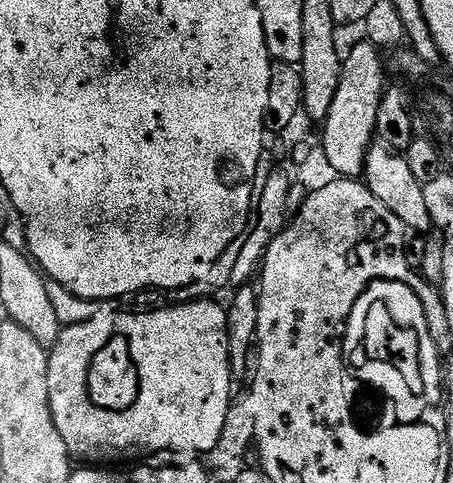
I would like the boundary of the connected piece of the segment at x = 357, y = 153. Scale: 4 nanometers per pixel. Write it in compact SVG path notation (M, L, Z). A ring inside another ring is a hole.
M368 40L358 43L350 58L343 61L341 82L328 118L322 122L324 158L333 170L333 175L341 178L356 180L363 175L368 149L374 145L376 138L378 108L386 89L386 81L384 82L384 62L370 43Z

